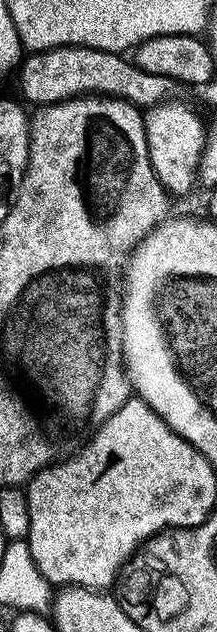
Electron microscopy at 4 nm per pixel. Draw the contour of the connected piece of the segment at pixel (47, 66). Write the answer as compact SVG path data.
M51 48L47 52L30 53L20 63L18 76L22 99L35 103L35 106L94 94L114 96L136 107L148 108L170 99L171 92L177 88L176 81L141 70L126 55L96 48Z

